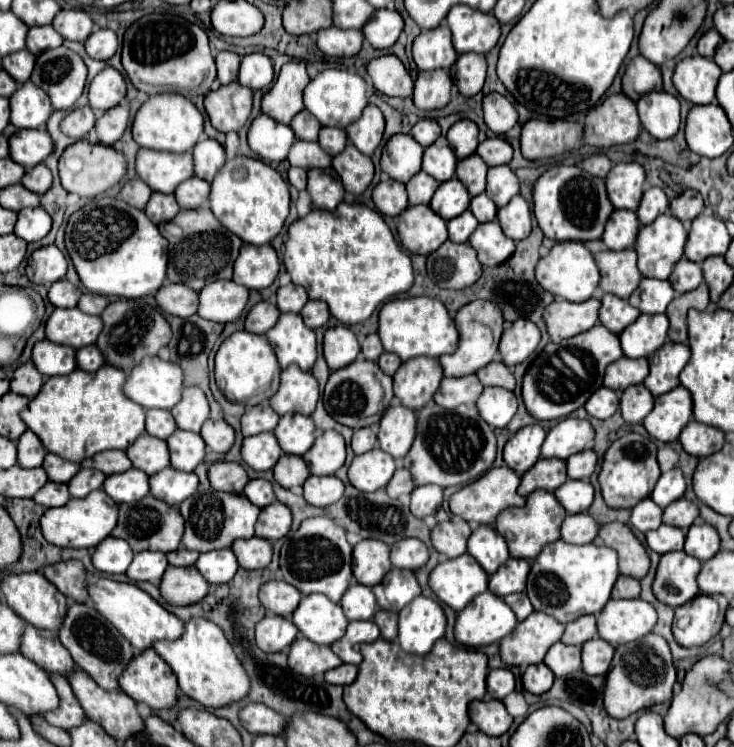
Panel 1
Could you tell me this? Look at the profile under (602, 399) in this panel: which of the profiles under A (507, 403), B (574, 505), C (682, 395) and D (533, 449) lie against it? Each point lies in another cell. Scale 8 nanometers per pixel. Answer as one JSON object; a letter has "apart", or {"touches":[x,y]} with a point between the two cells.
{"A":"apart","B":"apart","C":"apart","D":"apart"}

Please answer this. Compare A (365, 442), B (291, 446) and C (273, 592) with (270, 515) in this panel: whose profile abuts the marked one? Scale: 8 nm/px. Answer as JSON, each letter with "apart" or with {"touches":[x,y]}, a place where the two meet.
{"A":"apart","B":"apart","C":"apart"}

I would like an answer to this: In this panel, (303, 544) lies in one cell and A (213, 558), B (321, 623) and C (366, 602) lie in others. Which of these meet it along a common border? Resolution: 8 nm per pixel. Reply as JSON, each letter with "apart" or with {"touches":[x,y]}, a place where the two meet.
{"A":"apart","B":{"touches":[324,595]},"C":{"touches":[346,590]}}

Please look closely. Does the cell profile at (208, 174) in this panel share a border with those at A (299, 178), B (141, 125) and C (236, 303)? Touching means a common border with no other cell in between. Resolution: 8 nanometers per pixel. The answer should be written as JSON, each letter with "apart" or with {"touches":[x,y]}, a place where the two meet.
{"A":"apart","B":{"touches":[196,142]},"C":"apart"}

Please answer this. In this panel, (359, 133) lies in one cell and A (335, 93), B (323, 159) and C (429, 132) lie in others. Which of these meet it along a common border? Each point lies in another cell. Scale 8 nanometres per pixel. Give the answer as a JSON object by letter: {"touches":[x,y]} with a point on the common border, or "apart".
{"A":{"touches":[359,117]},"B":"apart","C":"apart"}

